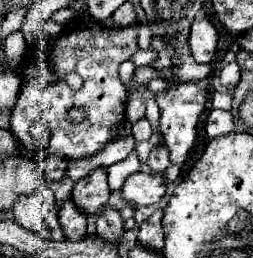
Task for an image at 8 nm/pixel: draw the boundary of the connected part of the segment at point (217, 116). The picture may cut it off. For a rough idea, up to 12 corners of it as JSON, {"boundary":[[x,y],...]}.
{"boundary":[[210,110],[206,122],[208,138],[234,132],[228,110]]}

